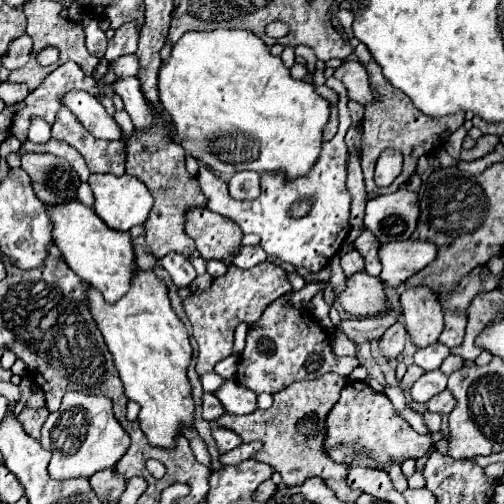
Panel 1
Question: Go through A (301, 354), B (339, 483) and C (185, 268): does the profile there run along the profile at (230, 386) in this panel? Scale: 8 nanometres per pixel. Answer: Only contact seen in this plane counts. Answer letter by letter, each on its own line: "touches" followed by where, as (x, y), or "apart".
A: touches (245, 386)
B: touches (240, 414)
C: apart

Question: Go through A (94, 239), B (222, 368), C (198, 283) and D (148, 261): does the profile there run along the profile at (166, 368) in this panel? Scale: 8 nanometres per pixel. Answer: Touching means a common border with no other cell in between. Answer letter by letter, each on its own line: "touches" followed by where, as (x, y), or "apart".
A: touches (120, 297)
B: apart
C: apart
D: touches (144, 269)

